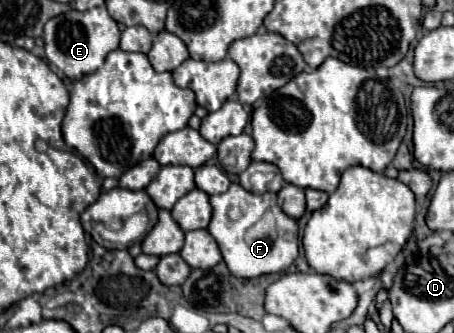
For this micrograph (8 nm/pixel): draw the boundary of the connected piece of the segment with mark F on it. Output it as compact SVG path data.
M231 183L225 193L211 197L211 205L213 217L209 223L209 233L215 237L233 275L251 279L265 273L281 273L297 259L299 227L295 219L283 213L275 193L257 197L245 191L239 183Z

